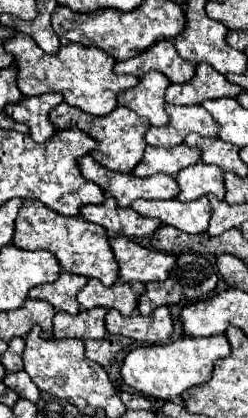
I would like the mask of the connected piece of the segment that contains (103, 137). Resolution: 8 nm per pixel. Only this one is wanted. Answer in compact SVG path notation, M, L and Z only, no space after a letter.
M60 103L56 105L50 113L50 121L56 129L66 129L66 127L74 127L74 129L80 129L84 131L86 135L90 135L94 141L96 141L96 147L88 153L90 157L94 157L96 163L104 165L106 169L112 169L112 171L132 171L134 165L142 159L142 153L146 149L146 141L144 141L144 133L146 129L150 127L148 119L146 117L140 117L136 115L132 109L126 109L126 107L116 107L112 113L108 113L106 117L94 117L94 115L88 115L76 107L70 107L66 103Z

